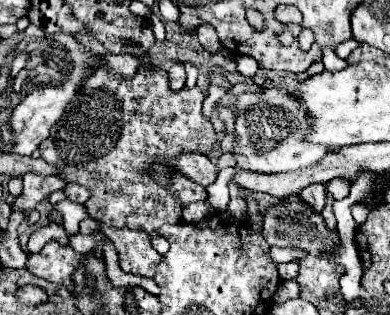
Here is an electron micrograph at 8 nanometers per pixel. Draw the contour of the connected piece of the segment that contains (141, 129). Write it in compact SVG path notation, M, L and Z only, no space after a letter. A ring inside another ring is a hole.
M152 64L142 66L134 78L122 80L114 78L106 66L98 66L98 70L94 70L94 74L90 74L82 84L82 94L78 94L76 104L62 114L62 122L56 122L54 130L50 130L52 136L40 144L40 154L48 164L62 172L66 182L76 182L90 190L90 198L84 204L90 218L114 228L132 228L152 234L162 224L178 224L182 220L182 202L190 204L206 200L204 186L188 180L180 172L174 172L174 184L168 186L160 186L142 174L144 168L168 170L162 162L182 152L206 154L212 150L216 132L202 114L202 102L204 94L198 86L192 90L182 88L180 92L172 92L166 72Z

